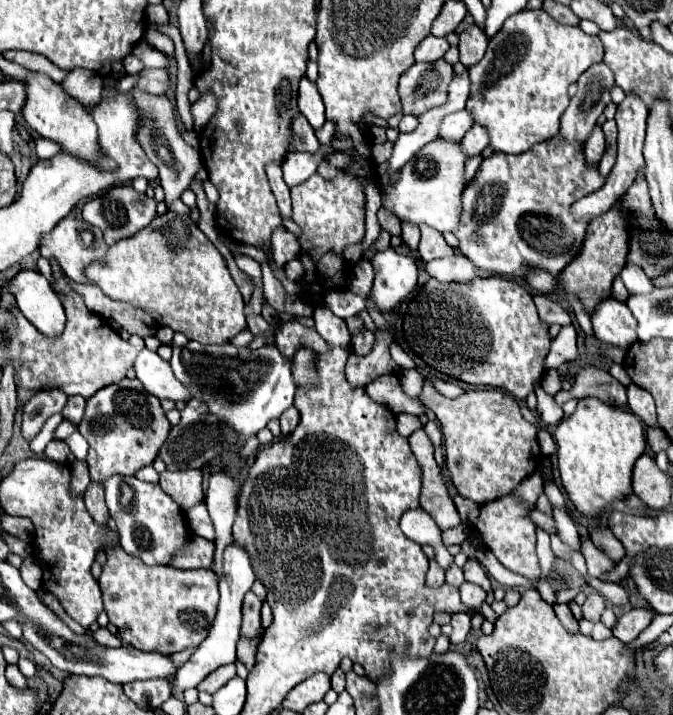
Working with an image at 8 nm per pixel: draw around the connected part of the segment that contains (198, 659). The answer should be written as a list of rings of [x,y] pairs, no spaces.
[[[230,544],[224,550],[224,578],[220,580],[220,602],[217,608],[216,620],[212,624],[210,634],[206,640],[200,644],[200,648],[192,654],[192,658],[178,670],[176,680],[174,680],[174,690],[186,690],[186,688],[196,688],[210,672],[216,668],[230,664],[236,660],[236,644],[240,640],[240,630],[242,624],[242,600],[244,594],[250,590],[252,582],[256,580],[250,558],[244,548]]]

